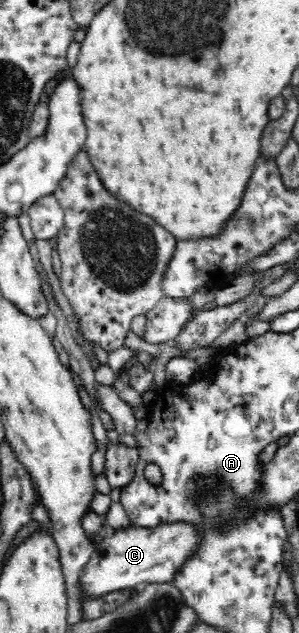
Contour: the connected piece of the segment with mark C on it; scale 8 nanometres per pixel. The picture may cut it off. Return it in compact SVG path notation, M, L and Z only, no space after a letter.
M167 523L157 527L139 527L129 524L115 528L109 537L94 543L89 561L78 577L78 593L83 600L98 600L113 592L127 591L145 582L171 582L174 571L184 562L198 542L196 527L186 523Z

